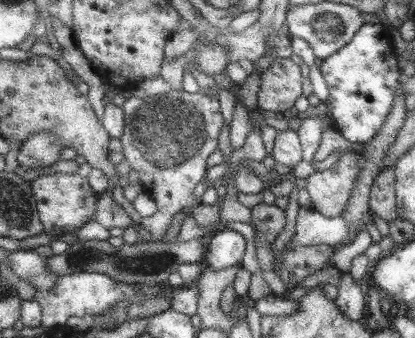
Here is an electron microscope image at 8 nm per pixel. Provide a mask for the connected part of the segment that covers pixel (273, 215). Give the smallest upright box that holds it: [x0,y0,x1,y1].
[252,202,287,243]

